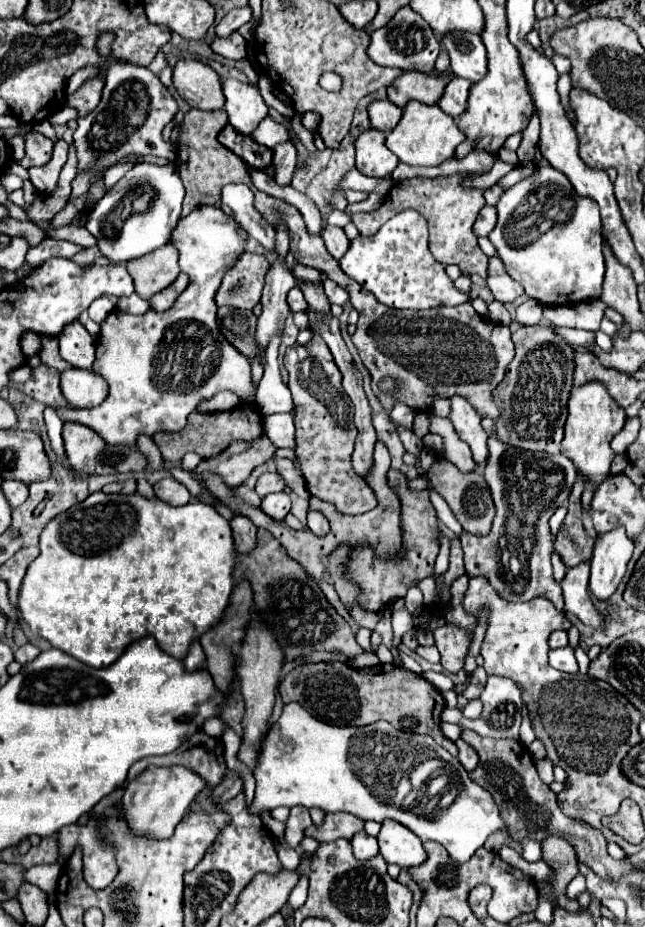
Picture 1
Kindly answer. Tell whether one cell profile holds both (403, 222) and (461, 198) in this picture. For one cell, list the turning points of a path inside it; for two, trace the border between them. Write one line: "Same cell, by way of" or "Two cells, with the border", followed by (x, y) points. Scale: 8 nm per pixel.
Two cells, with the border (366, 235), (376, 234), (386, 221), (389, 221), (394, 215), (401, 213), (403, 210), (415, 209), (429, 223), (429, 248), (432, 253)

